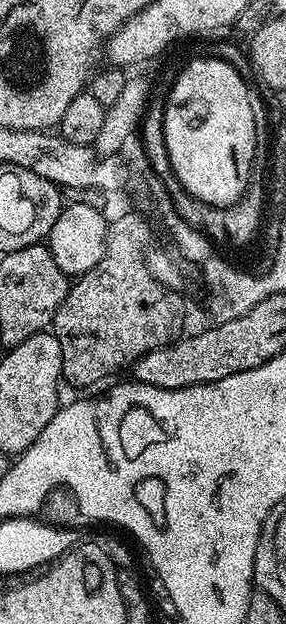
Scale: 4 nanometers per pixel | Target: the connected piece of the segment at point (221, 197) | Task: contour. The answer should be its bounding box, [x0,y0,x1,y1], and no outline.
[164,57,256,207]

